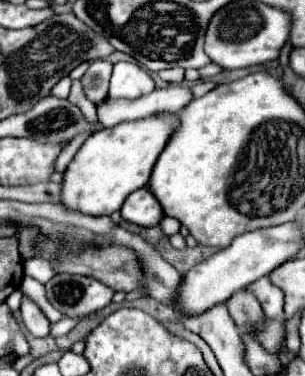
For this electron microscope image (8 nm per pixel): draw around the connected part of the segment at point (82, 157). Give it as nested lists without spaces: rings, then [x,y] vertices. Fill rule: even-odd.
[[[155,114],[155,116],[147,116],[141,120],[129,120],[129,122],[121,122],[117,126],[111,128],[103,128],[99,132],[95,132],[83,146],[81,150],[75,154],[75,158],[71,160],[69,168],[65,170],[65,180],[63,180],[63,192],[61,192],[61,202],[69,208],[81,210],[83,214],[101,214],[101,216],[109,216],[115,210],[119,210],[125,202],[125,198],[137,190],[147,186],[151,170],[159,158],[159,154],[163,152],[165,144],[169,142],[171,134],[179,128],[179,116],[177,114]]]

